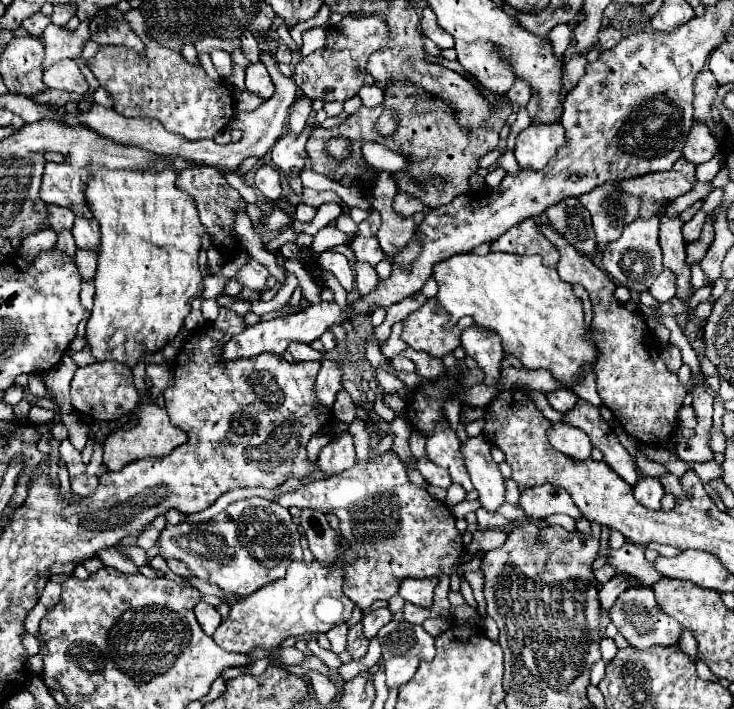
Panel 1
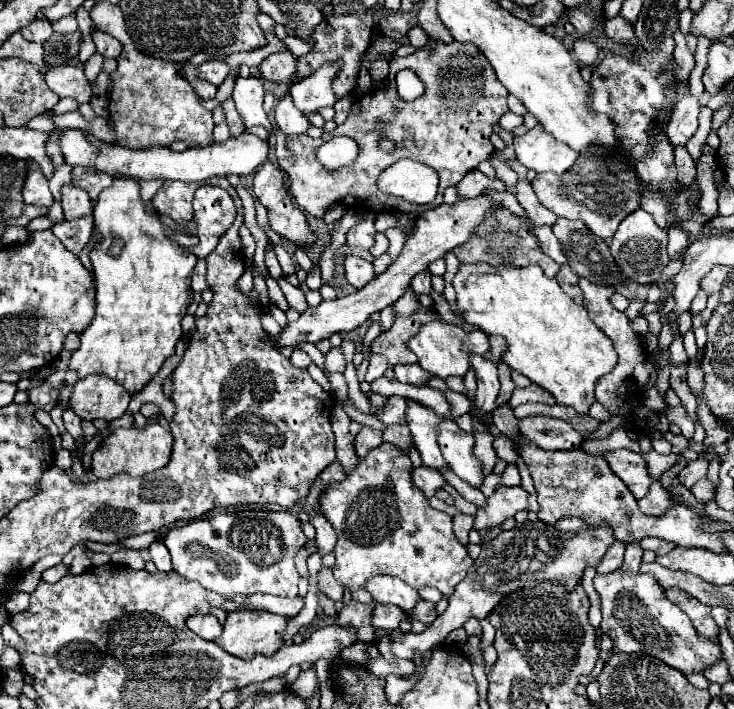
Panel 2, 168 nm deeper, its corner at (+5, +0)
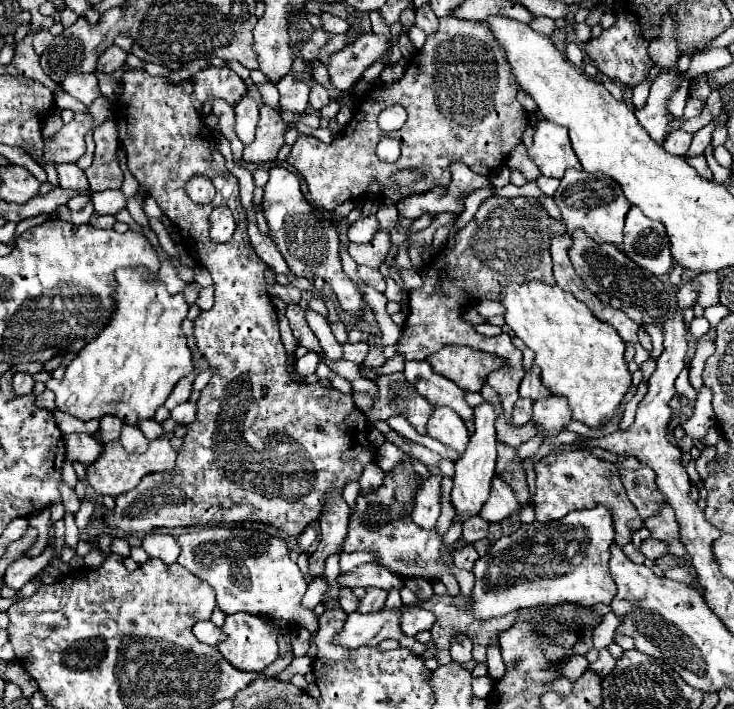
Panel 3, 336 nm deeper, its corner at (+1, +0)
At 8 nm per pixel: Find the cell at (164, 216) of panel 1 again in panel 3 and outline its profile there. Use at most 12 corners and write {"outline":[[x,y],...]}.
{"outline":[[119,269],[111,323],[55,393],[81,421],[153,419],[195,369],[189,307]]}

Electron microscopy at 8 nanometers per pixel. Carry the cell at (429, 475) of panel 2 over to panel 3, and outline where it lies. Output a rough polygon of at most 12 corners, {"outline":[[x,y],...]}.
{"outline":[[441,477],[423,479],[413,523],[429,531],[441,513]]}

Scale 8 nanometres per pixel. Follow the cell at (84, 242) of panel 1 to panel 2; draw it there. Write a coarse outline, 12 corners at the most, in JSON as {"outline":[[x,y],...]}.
{"outline":[[63,187],[61,205],[67,221],[93,213],[83,189]]}

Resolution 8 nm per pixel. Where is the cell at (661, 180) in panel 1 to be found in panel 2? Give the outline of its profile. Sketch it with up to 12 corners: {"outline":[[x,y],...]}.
{"outline":[[675,147],[679,185],[695,179],[695,163],[685,147]]}

